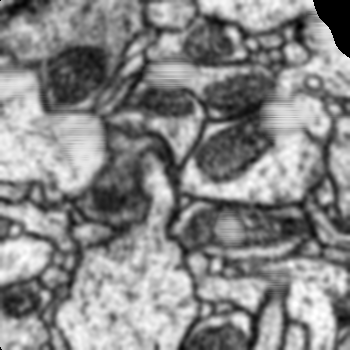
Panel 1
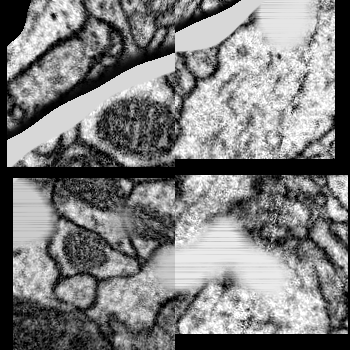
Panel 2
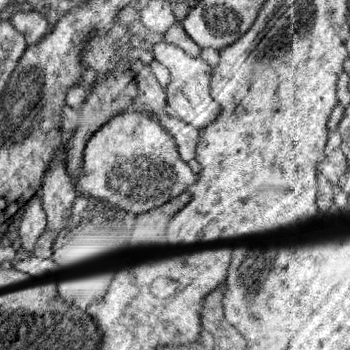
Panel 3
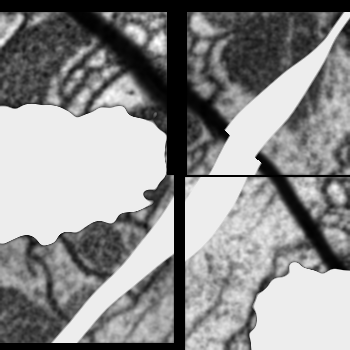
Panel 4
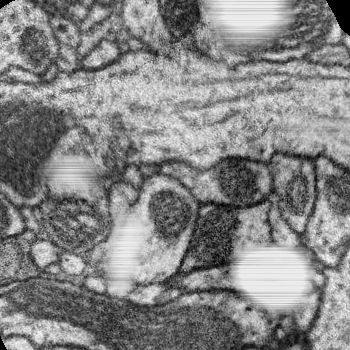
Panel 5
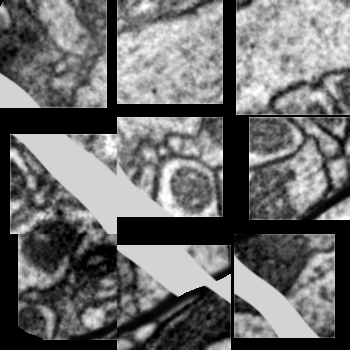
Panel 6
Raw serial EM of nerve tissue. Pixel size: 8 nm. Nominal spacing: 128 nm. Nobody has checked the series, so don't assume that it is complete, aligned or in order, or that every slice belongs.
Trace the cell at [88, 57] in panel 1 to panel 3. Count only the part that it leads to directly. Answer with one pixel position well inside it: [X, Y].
[220, 345]

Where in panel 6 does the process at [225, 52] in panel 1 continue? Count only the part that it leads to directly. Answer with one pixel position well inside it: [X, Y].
[308, 105]

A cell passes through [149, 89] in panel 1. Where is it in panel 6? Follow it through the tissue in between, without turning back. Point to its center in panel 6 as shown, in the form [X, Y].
[257, 136]

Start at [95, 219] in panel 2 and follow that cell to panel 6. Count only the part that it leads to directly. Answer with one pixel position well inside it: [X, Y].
[278, 196]

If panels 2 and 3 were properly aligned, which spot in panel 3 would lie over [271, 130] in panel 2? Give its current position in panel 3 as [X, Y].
[279, 150]

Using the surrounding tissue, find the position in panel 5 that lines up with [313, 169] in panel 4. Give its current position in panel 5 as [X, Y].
[66, 90]

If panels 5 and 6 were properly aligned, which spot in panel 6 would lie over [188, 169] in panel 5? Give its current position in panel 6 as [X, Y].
[186, 139]

